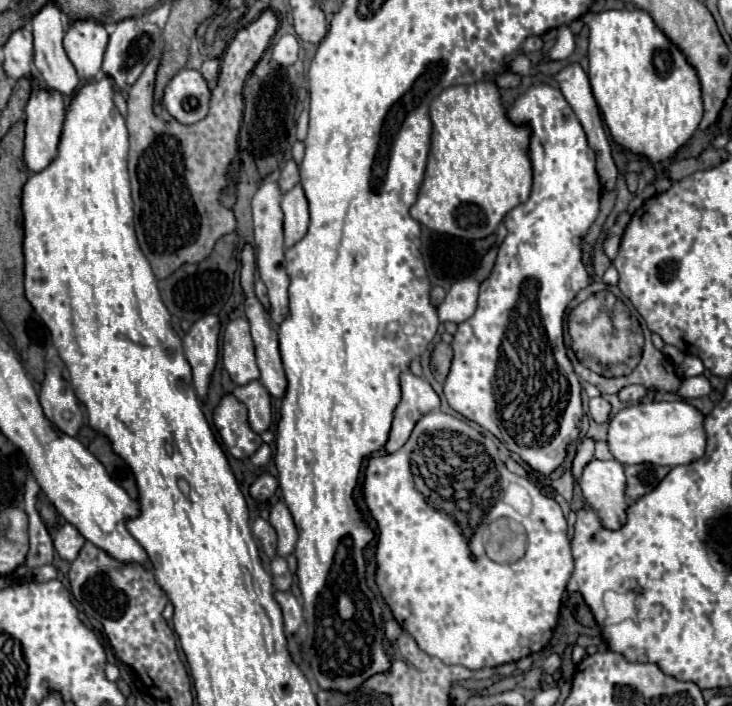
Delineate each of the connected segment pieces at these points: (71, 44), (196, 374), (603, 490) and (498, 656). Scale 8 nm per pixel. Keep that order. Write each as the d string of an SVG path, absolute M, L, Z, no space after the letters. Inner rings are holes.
M79 18L67 24L63 48L81 80L91 80L99 74L107 40L105 28L91 18Z
M209 314L197 320L183 338L183 350L193 368L193 382L201 400L207 398L211 374L217 364L219 328L219 318Z
M597 460L585 464L583 478L581 478L581 490L599 516L605 528L621 528L625 524L625 474L623 464L615 460Z
M431 412L431 414L423 414L423 418L419 418L419 422L415 424L415 430L411 432L409 440L395 452L395 454L375 454L369 458L367 468L365 468L365 480L363 480L363 500L371 512L371 518L377 524L377 540L375 540L375 560L377 560L377 570L375 570L375 584L383 596L383 600L387 602L387 606L391 608L395 620L399 622L399 626L409 632L413 636L413 640L417 642L417 646L439 658L445 664L459 664L465 666L469 670L479 670L479 668L495 668L507 662L517 662L533 652L539 652L553 636L553 630L557 626L557 616L559 616L559 606L561 606L561 598L567 586L567 580L573 572L573 556L571 556L571 548L569 548L569 538L567 538L567 520L559 508L559 504L553 498L543 496L533 484L525 482L523 478L515 476L513 472L507 470L507 466L503 464L503 460L499 458L499 450L497 444L493 442L489 432L477 430L473 426L469 426L465 420L459 420L451 414L445 412ZM509 484L521 484L529 490L531 496L531 510L527 516L519 514L517 510L513 510L513 506L503 502L503 490ZM497 518L513 518L517 520L525 532L527 532L527 552L521 560L513 562L513 564L497 564L493 562L487 554L485 554L485 534L487 534L487 526L497 520Z

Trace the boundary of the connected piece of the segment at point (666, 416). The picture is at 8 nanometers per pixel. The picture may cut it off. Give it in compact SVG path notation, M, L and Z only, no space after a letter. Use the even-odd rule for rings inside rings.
M685 400L675 402L641 402L623 408L609 422L609 448L623 464L659 464L677 466L691 464L705 454L707 434L703 428L703 414Z

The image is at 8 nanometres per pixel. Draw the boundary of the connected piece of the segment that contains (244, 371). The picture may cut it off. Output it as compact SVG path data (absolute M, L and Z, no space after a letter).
M235 318L227 324L223 334L223 366L233 384L247 384L259 378L255 362L255 346L245 318Z

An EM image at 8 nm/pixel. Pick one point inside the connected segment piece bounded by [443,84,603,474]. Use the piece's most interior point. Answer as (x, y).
(510, 365)

